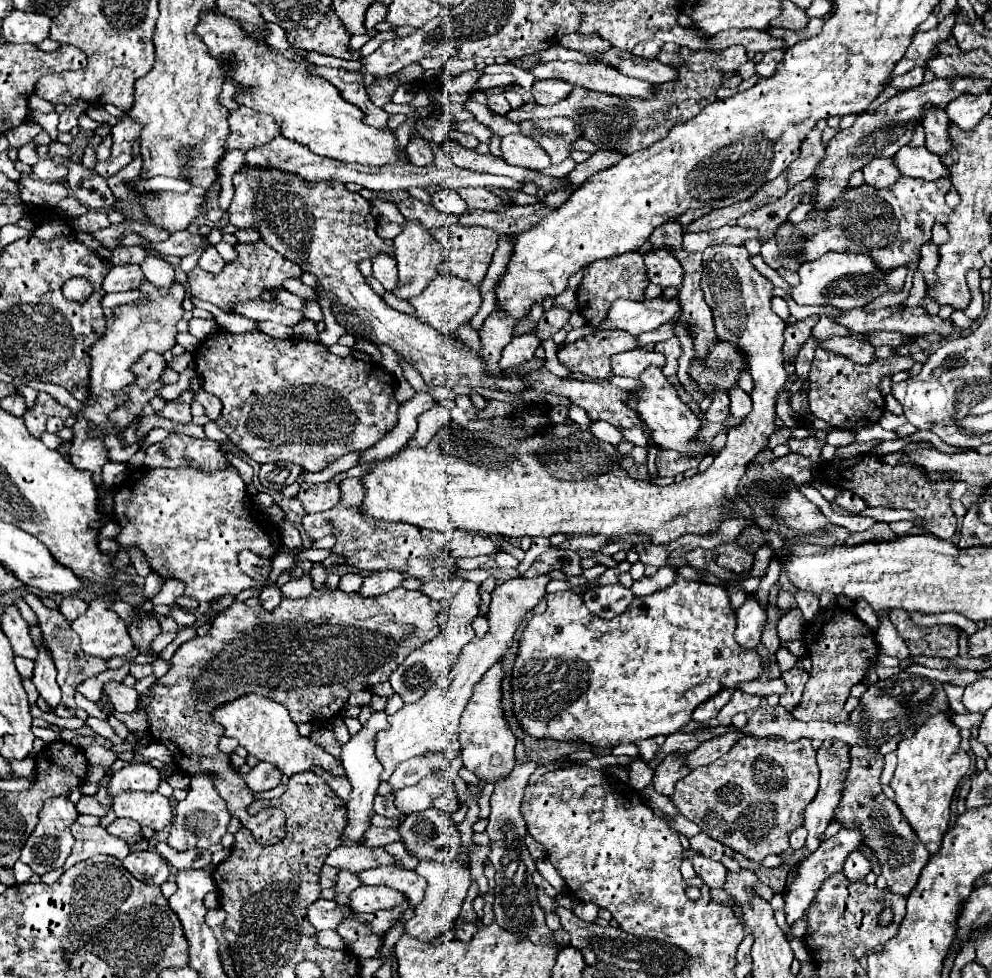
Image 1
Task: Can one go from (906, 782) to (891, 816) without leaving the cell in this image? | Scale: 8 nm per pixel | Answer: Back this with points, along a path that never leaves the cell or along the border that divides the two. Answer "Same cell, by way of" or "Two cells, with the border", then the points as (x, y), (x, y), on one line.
Two cells, with the border (894, 801), (910, 823), (912, 830), (916, 832), (918, 838), (931, 855)

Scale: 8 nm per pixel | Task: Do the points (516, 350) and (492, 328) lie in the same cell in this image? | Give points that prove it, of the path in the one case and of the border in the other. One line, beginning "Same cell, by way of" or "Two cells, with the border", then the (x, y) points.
Two cells, with the border (502, 372), (501, 368), (498, 366), (499, 357), (501, 357), (502, 350), (512, 341), (513, 336)

